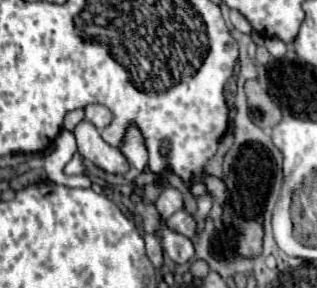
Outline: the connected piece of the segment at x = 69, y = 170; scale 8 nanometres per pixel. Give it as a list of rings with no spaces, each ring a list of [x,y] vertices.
[[[76,153],[72,159],[70,159],[70,163],[64,167],[64,173],[66,175],[82,175],[86,171],[86,167],[84,167],[84,163],[82,163],[82,157]]]

